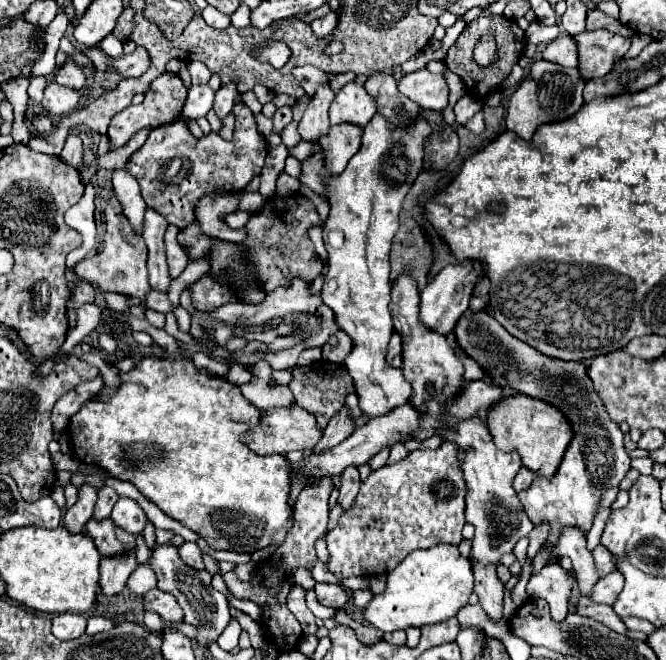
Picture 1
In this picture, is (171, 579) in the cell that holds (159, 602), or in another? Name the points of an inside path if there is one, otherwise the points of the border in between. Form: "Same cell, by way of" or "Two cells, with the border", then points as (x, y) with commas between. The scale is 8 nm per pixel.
Two cells, with the border (157, 587), (161, 591), (170, 593), (175, 597), (179, 607), (183, 610), (182, 621)

